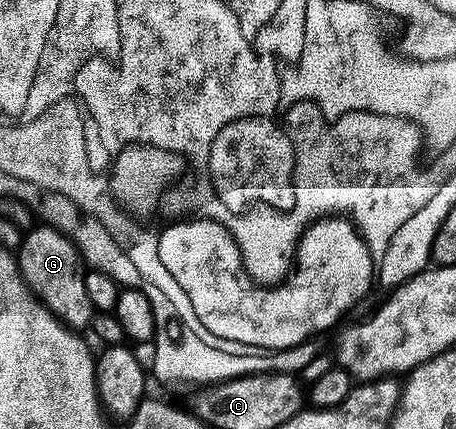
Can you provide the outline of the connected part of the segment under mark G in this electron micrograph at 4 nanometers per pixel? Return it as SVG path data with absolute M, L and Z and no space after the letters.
M44 223L24 233L24 241L18 250L18 268L28 286L29 293L43 303L60 324L73 331L84 331L91 326L94 310L90 295L86 295L84 275L86 266L72 242L72 238Z

